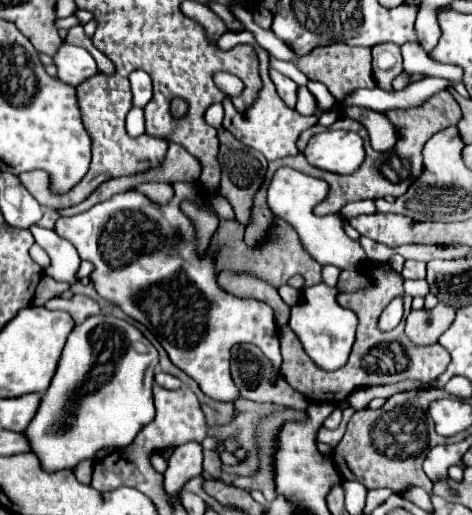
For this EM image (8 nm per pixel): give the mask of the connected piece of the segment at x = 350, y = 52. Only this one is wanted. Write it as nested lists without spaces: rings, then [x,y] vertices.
[[[335,43],[329,47],[317,47],[311,53],[297,59],[297,67],[307,75],[309,81],[323,83],[337,101],[343,101],[353,89],[376,87],[372,75],[372,55],[369,47],[349,47],[343,43]]]

